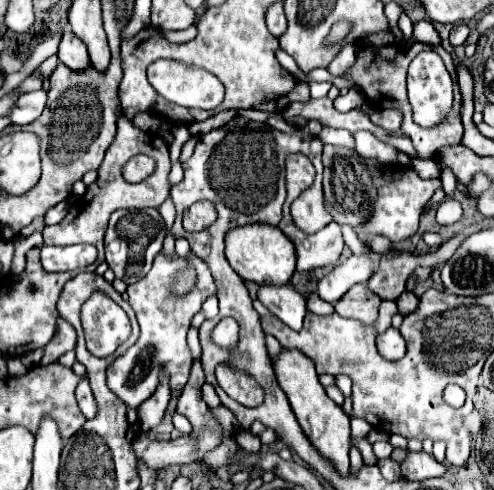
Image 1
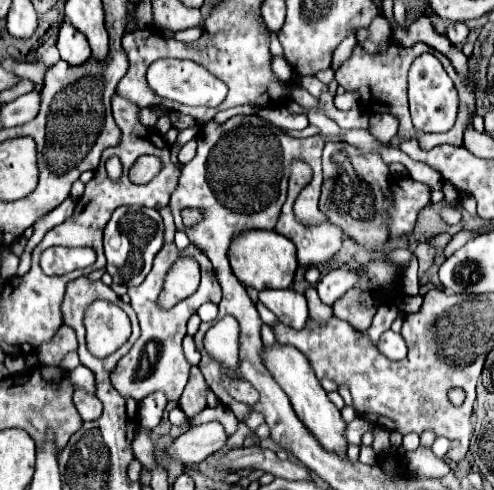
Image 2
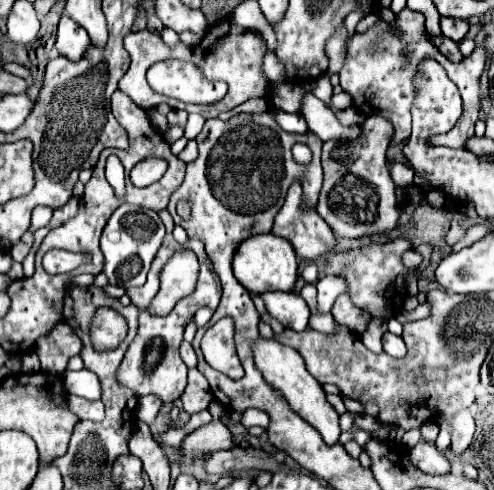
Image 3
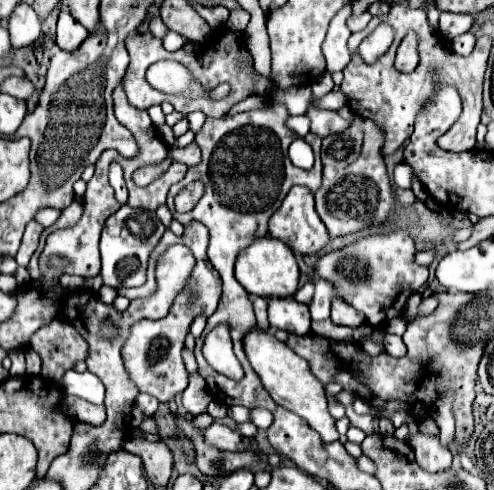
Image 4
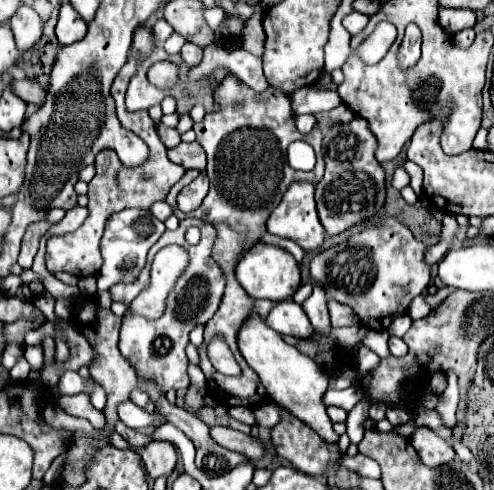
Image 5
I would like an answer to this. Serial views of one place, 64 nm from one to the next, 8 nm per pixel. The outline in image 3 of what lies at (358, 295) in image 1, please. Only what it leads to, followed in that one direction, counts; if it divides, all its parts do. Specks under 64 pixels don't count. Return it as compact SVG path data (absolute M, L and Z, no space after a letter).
M342 294L342 296L336 298L336 302L332 306L332 316L334 316L334 320L338 324L348 326L356 334L362 334L366 330L368 322L370 322L370 314L368 312L362 312L360 308L356 308L350 302L348 294Z

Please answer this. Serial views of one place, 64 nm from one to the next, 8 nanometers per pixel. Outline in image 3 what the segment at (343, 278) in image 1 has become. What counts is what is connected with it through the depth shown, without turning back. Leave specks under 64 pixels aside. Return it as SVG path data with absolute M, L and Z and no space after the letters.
M324 276L316 282L316 288L318 288L318 304L316 304L316 310L320 314L328 314L334 300L346 290L346 282L338 276Z

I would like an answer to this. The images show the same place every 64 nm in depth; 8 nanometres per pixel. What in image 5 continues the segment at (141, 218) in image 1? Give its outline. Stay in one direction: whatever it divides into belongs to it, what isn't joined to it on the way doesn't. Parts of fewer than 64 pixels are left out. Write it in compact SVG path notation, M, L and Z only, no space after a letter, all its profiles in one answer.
M128 208L128 210L112 214L108 218L108 222L106 222L106 230L104 230L102 244L100 244L104 264L102 264L100 274L98 274L98 278L100 278L98 280L98 292L108 290L116 282L132 282L132 280L136 280L136 276L144 268L148 250L158 242L158 238L162 236L164 230L166 230L164 224L158 218L154 218L150 214L150 210Z

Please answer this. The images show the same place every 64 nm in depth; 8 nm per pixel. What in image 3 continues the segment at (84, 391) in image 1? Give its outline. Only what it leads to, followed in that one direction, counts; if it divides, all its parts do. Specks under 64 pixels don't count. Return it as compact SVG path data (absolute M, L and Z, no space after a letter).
M68 396L68 406L80 420L92 420L92 422L104 420L104 404L100 400L90 402L80 396Z

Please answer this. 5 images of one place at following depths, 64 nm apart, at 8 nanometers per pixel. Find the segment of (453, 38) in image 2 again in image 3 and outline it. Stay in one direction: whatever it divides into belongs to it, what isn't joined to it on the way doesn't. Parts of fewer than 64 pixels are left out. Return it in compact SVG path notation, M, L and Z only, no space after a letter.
M440 18L440 26L442 26L442 34L454 42L462 40L468 34L470 22L468 20L452 20L452 18Z

